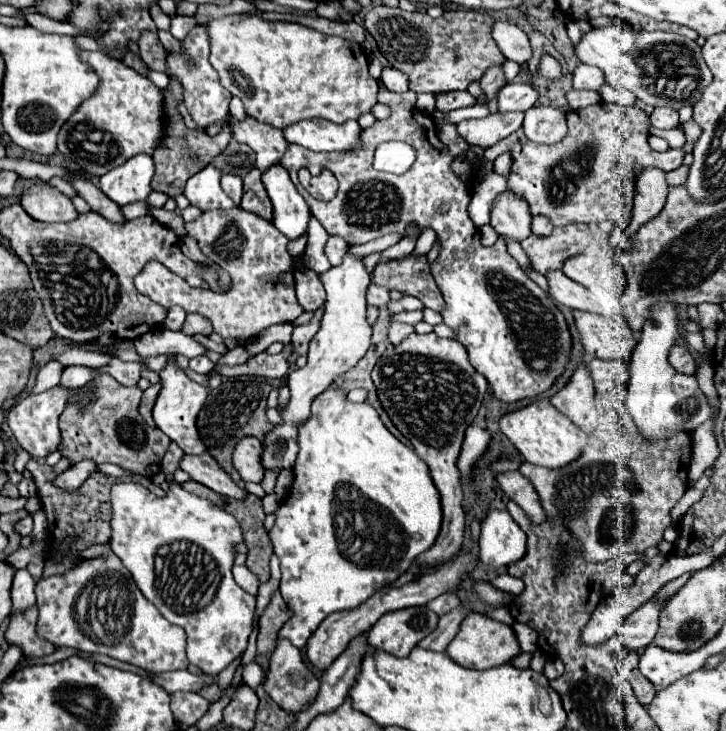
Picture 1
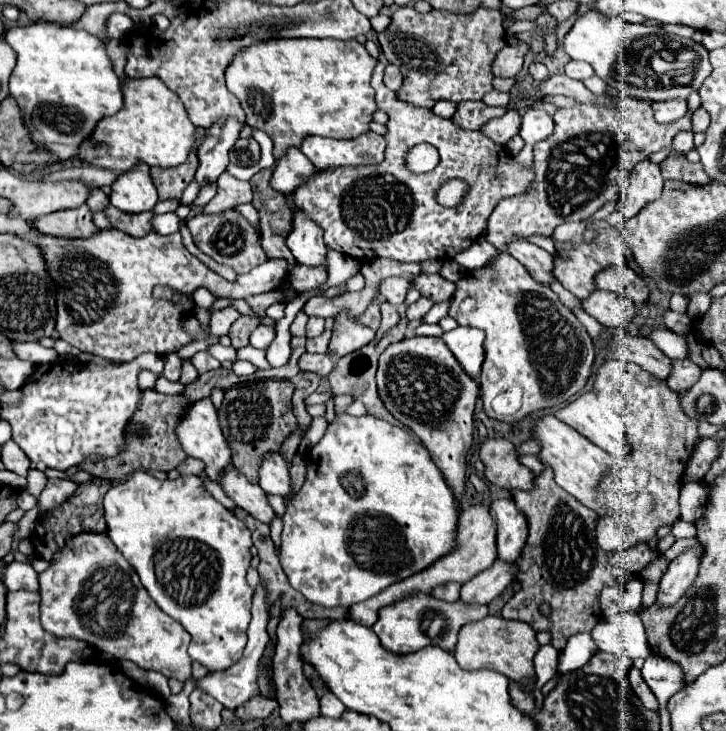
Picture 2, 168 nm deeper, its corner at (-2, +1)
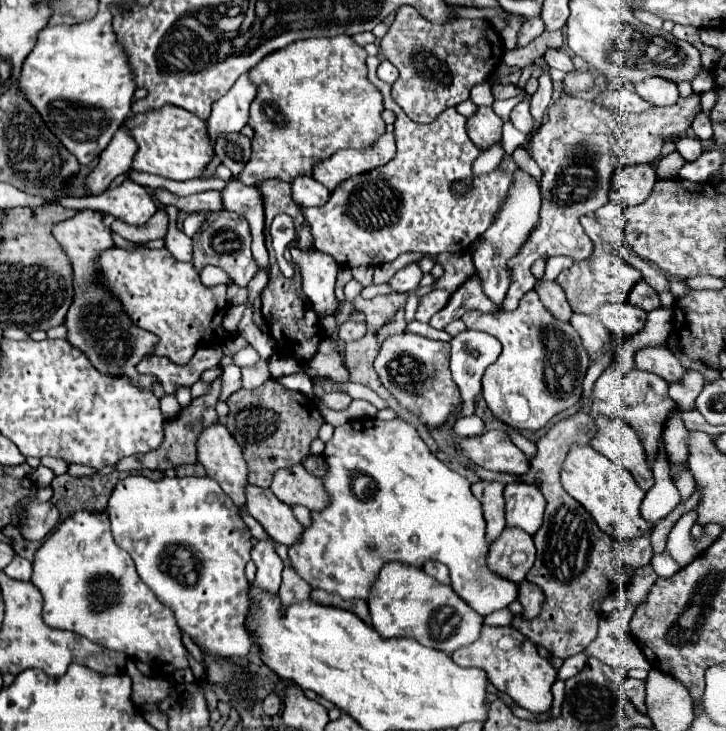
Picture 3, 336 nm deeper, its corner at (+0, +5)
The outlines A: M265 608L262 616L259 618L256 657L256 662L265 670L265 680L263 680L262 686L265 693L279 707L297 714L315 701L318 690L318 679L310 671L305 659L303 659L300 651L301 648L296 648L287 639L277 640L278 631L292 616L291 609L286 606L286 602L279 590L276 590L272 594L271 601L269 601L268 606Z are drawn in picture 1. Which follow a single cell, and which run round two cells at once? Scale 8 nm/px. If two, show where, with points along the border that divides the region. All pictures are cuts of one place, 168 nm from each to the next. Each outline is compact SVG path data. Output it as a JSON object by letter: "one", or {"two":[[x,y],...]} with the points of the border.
{"A":{"two":[[277,640],[274,643],[265,669]]}}

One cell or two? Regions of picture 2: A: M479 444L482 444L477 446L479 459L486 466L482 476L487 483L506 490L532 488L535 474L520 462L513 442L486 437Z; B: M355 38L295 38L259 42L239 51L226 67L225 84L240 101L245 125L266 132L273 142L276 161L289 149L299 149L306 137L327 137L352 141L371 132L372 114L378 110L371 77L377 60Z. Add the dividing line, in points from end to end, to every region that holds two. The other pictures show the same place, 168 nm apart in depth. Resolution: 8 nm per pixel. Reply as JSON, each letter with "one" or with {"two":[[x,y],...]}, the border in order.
{"A":"one","B":"one"}

